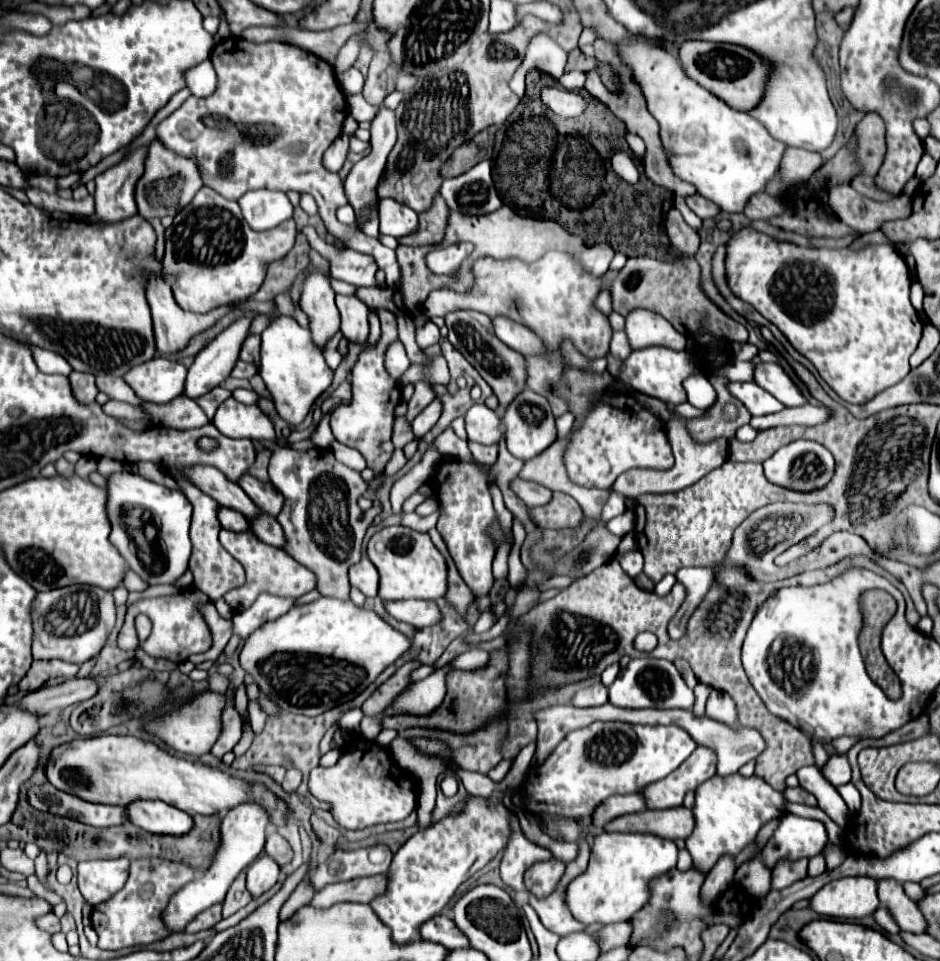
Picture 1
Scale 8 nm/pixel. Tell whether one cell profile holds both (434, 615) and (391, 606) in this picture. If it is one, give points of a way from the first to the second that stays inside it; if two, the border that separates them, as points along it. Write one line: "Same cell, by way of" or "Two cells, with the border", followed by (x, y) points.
Same cell, by way of (412, 611)

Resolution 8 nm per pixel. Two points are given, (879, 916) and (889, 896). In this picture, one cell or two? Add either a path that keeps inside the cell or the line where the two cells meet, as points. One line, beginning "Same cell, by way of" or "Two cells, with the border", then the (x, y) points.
Two cells, with the border (881, 906), (884, 906), (886, 907), (886, 909), (888, 909), (890, 915), (893, 916), (894, 921), (897, 922), (898, 927), (901, 930)

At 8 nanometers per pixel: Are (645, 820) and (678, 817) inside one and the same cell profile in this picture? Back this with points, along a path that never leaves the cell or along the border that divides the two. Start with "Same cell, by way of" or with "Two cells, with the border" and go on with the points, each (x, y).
Same cell, by way of (662, 823)

